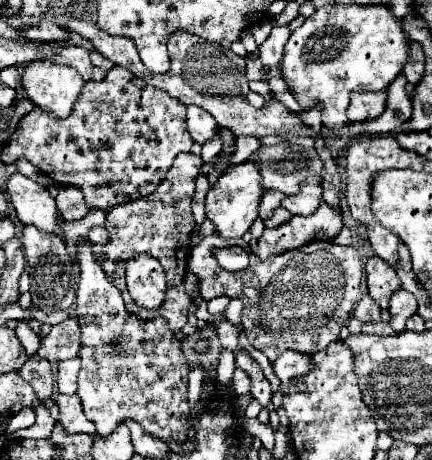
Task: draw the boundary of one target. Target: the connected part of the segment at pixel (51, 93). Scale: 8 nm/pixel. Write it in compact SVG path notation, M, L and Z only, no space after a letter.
M49 60L31 62L31 66L23 68L21 76L25 96L55 118L67 118L71 114L75 98L85 84L77 70Z

